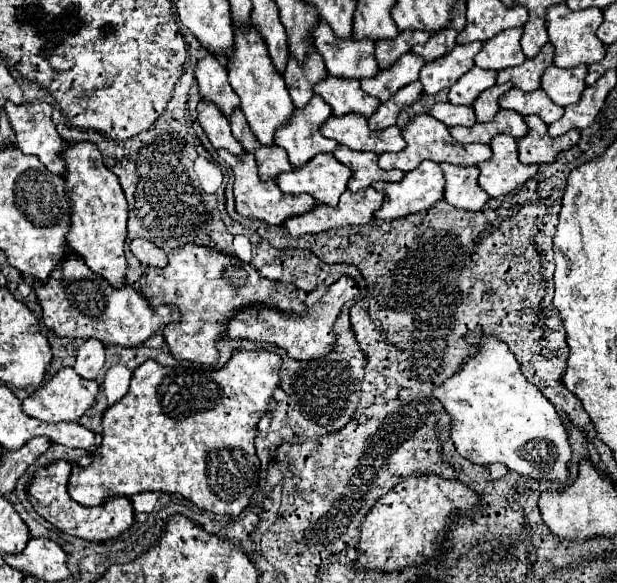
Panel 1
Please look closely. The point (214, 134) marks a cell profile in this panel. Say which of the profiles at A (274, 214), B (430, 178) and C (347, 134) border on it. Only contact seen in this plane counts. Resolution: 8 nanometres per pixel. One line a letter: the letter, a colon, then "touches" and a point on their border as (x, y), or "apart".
A: touches (231, 153)
B: apart
C: apart

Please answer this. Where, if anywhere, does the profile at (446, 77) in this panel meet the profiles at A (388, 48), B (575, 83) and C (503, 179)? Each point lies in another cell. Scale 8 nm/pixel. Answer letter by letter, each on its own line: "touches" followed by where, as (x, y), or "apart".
A: apart
B: apart
C: apart

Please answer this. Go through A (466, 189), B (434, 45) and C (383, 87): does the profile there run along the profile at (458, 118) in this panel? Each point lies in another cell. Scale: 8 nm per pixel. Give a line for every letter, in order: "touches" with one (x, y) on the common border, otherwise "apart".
A: apart
B: apart
C: apart

